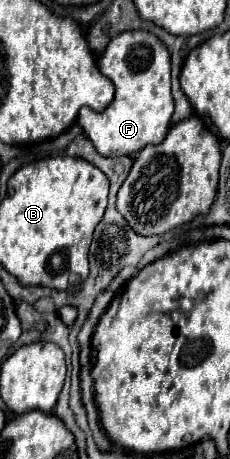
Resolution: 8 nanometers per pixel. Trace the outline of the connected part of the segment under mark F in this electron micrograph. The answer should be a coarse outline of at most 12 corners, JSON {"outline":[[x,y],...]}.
{"outline":[[144,30],[98,68],[116,96],[78,122],[102,156],[162,142],[174,114],[170,52]]}

